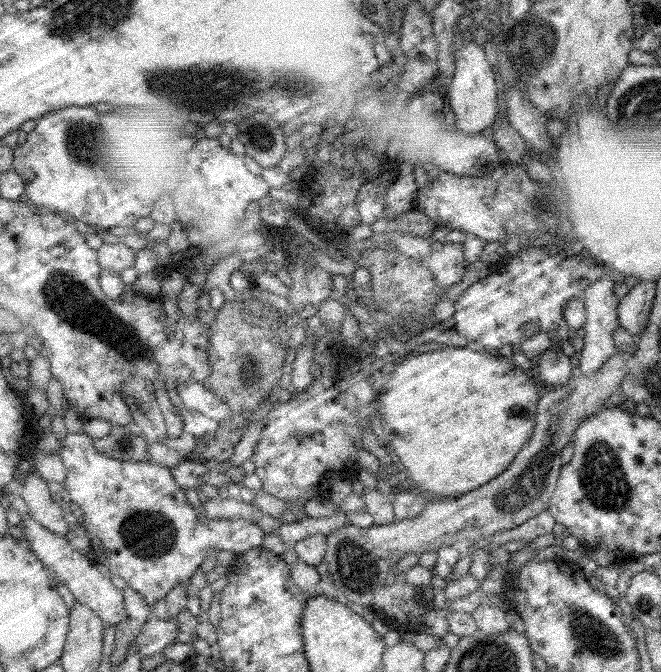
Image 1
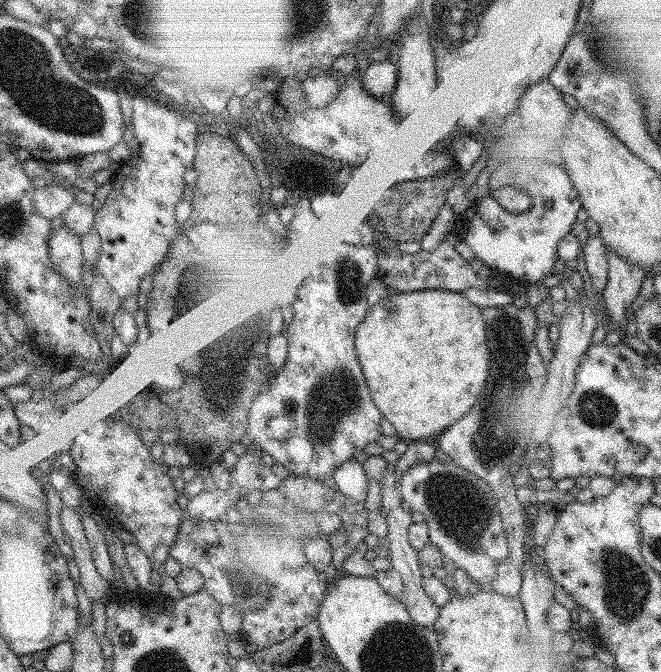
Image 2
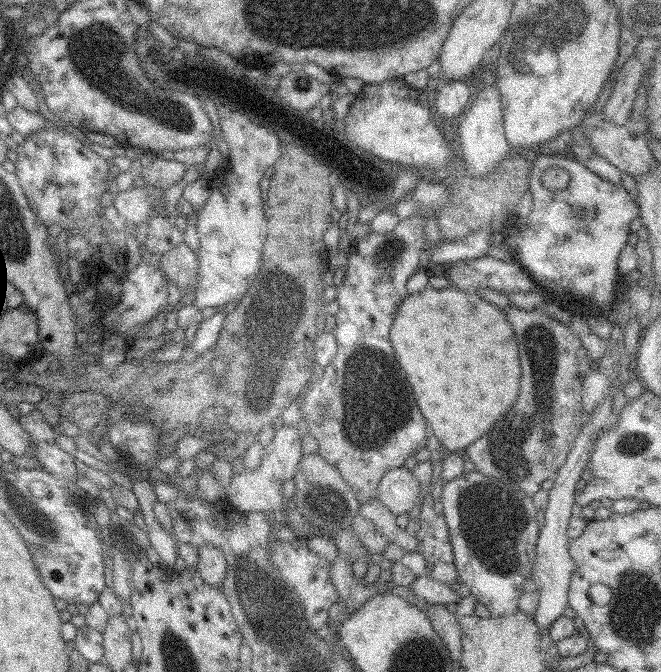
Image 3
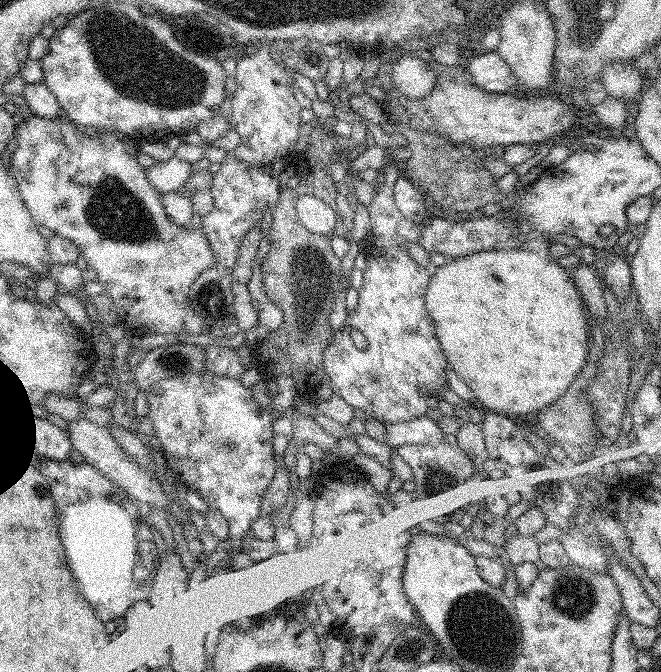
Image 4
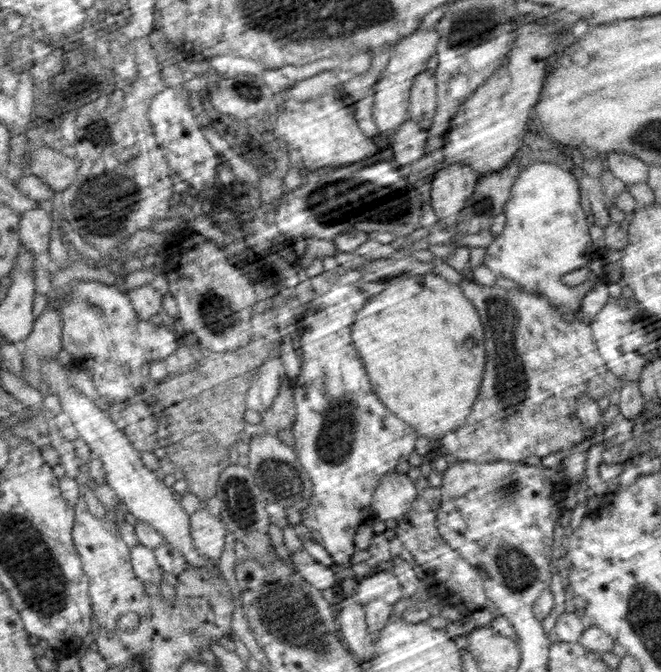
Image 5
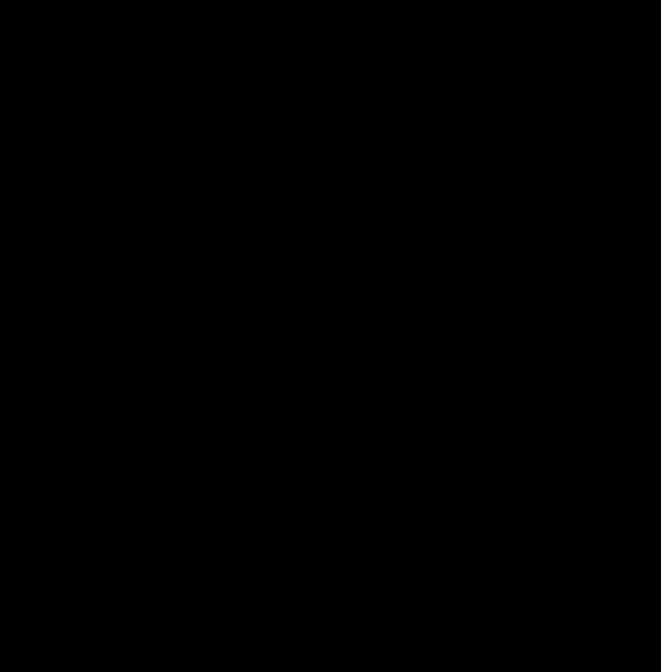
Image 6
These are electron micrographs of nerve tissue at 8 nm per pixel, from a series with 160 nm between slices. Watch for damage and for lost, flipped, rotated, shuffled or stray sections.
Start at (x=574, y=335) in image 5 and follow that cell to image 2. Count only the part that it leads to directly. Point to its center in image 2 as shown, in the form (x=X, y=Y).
(x=496, y=430)

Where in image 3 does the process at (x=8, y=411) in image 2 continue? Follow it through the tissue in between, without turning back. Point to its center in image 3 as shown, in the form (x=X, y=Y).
(x=59, y=531)

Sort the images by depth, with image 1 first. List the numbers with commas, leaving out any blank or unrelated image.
1, 4, 2, 3, 5

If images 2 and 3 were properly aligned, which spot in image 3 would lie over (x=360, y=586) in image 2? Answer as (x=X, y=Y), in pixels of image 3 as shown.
(x=383, y=589)

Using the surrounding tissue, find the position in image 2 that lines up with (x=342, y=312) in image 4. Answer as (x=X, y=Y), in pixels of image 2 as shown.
(x=270, y=360)

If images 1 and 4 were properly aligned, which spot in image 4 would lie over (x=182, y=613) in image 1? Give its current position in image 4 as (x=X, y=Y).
(x=267, y=530)

